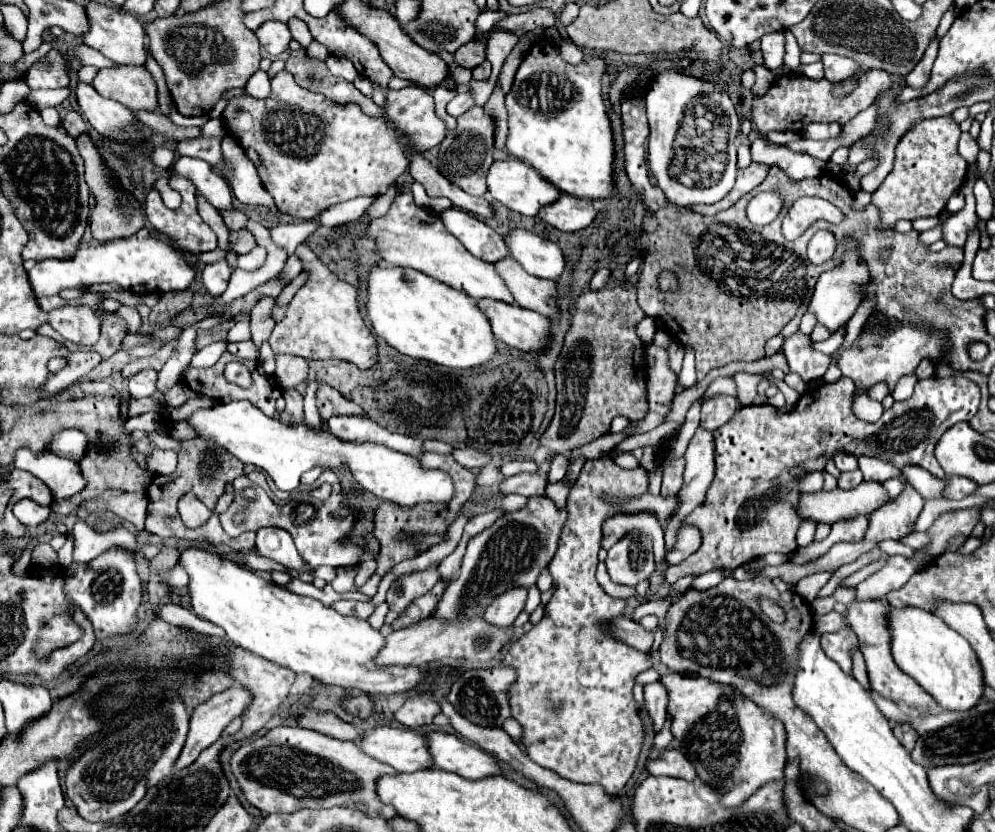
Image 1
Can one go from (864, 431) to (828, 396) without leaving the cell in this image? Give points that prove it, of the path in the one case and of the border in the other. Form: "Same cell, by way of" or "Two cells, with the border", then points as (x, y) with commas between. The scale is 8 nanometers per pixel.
Same cell, by way of (841, 427)

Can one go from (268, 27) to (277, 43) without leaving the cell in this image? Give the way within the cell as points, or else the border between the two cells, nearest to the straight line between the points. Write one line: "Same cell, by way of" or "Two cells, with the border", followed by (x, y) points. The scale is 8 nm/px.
Same cell, by way of (272, 35)

